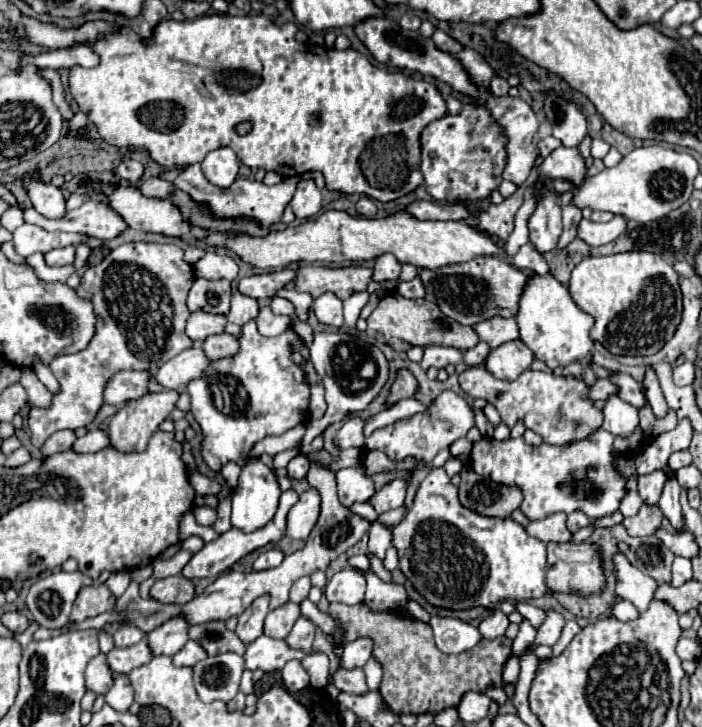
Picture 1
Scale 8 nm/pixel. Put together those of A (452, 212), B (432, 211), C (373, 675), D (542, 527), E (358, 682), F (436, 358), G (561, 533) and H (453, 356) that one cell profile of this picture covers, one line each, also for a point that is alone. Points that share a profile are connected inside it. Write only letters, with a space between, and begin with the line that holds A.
A B
C
D G
E
F H

